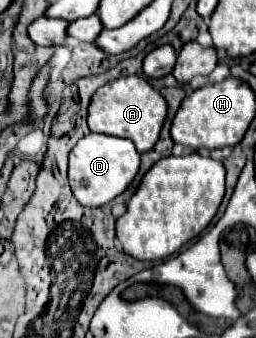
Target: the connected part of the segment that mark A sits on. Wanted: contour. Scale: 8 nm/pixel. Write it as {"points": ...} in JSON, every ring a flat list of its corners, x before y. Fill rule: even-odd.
{"points":[[123,76,101,86,93,94,87,122,89,122,91,132,103,132,103,134,119,136,119,138,129,138,135,144,137,152,143,154,151,150,155,142,159,140,159,132,165,122,165,116,167,116,165,98,145,78]]}

